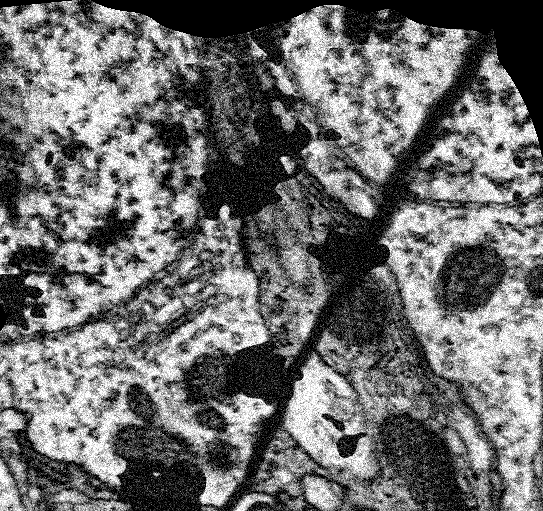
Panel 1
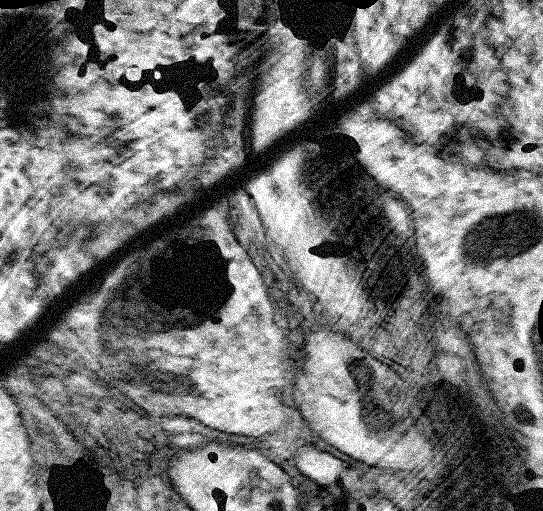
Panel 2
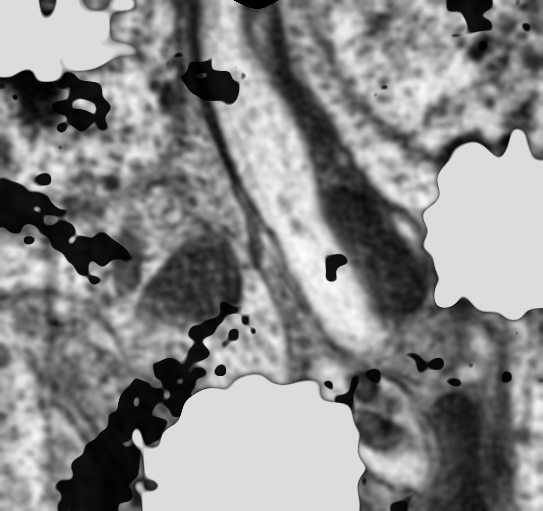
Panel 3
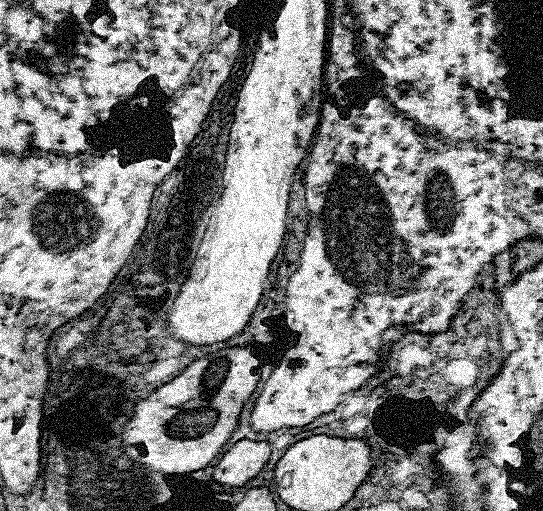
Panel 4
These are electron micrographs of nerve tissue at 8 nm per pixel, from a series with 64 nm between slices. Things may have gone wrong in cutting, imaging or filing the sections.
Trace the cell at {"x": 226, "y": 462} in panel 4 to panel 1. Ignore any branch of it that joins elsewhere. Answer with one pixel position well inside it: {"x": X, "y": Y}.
{"x": 325, "y": 496}

